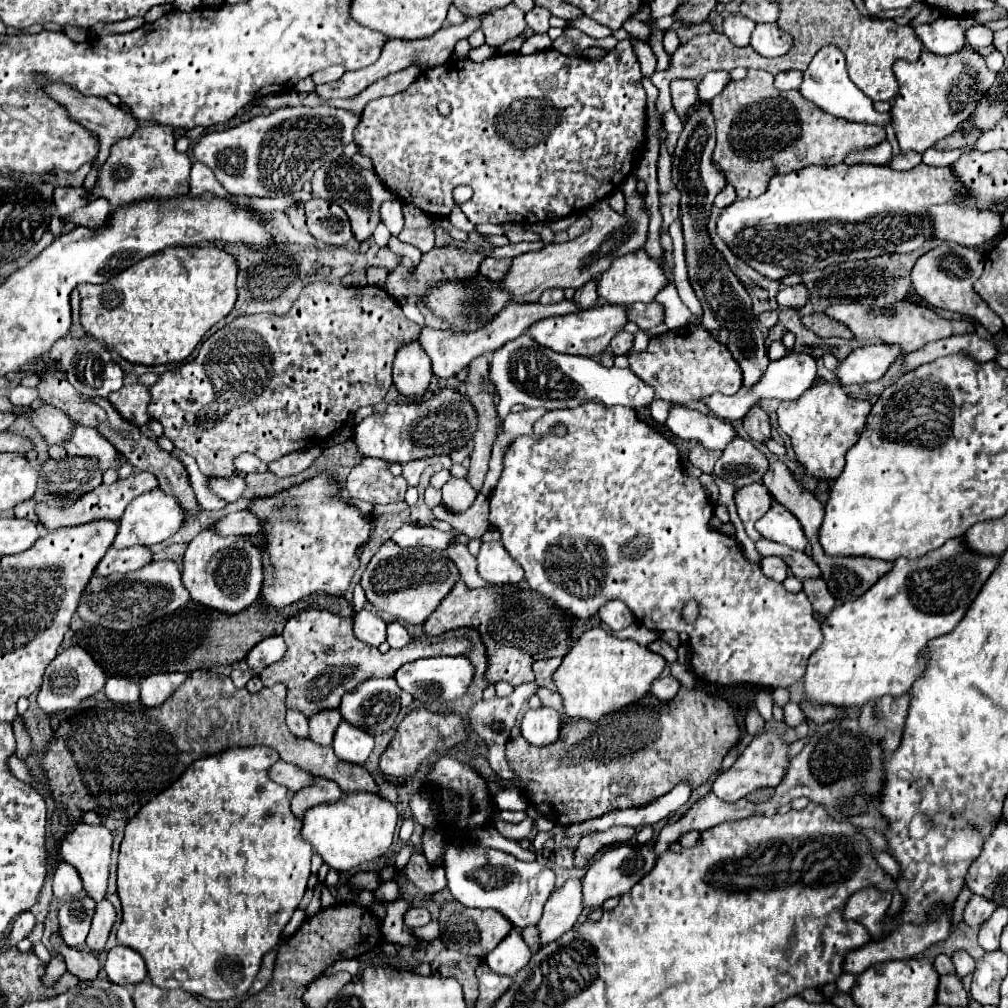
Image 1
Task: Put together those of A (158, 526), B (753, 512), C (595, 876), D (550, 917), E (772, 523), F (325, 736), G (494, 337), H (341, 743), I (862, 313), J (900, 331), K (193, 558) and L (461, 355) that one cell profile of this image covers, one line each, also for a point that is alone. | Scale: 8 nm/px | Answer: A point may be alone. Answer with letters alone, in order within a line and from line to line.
A
B
C
D
E
F
G L
H
I J
K

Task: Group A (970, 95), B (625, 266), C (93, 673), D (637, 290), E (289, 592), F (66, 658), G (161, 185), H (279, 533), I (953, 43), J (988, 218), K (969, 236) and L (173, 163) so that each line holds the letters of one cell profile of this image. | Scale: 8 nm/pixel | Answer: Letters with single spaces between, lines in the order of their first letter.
A
B D
C F
E H
G L
I
J K

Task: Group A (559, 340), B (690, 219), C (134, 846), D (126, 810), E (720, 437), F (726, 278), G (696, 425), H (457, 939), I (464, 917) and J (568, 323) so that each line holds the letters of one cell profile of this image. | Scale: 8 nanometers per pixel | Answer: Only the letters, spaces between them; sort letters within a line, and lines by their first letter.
A J
B F
C
D
E G
H I

